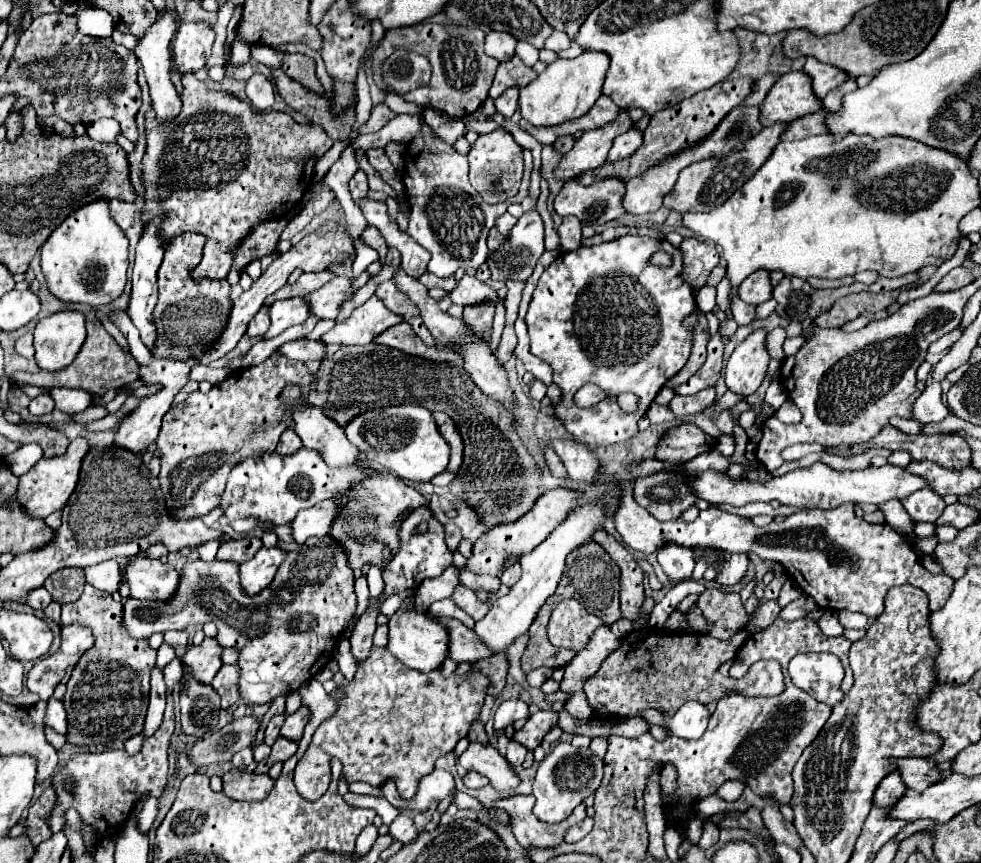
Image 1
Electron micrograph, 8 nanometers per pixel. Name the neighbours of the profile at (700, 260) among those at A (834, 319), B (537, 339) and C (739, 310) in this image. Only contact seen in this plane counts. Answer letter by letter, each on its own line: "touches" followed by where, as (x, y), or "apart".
A: apart
B: touches (682, 271)
C: apart

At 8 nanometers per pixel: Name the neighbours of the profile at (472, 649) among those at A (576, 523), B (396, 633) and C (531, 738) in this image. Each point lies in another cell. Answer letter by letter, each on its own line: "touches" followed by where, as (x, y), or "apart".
A: touches (483, 641)
B: touches (447, 633)
C: apart

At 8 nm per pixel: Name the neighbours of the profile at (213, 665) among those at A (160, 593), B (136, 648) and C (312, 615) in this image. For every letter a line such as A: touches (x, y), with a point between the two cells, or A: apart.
A: apart
B: apart
C: touches (218, 643)

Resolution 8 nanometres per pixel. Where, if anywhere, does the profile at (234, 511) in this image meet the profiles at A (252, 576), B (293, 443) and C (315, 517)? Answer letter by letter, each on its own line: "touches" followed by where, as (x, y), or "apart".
A: apart
B: touches (287, 456)
C: touches (310, 507)

